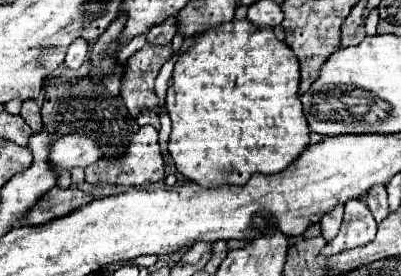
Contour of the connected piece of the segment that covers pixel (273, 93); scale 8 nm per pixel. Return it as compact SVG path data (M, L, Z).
M231 20L227 24L219 24L209 28L207 32L199 34L193 42L191 48L187 48L175 62L173 68L173 76L169 80L169 98L167 98L167 112L171 118L171 136L169 136L169 154L177 166L177 170L191 182L199 184L199 186L219 186L219 180L231 180L227 184L239 184L241 176L253 176L257 172L261 174L275 174L281 172L296 160L300 154L309 146L309 128L305 122L305 116L301 112L301 100L297 94L299 88L299 60L297 56L291 52L291 48L287 48L285 42L275 38L273 28L269 26L255 26L249 20Z

